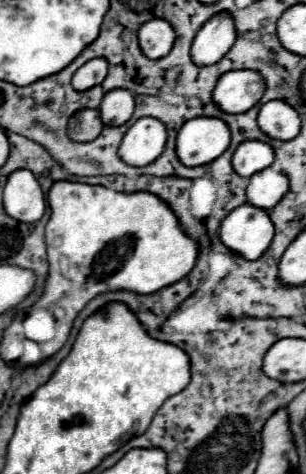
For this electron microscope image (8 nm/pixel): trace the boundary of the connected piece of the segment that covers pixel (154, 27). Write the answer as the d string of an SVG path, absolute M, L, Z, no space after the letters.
M151 19L139 29L139 47L145 57L161 59L175 43L175 31L165 19Z

